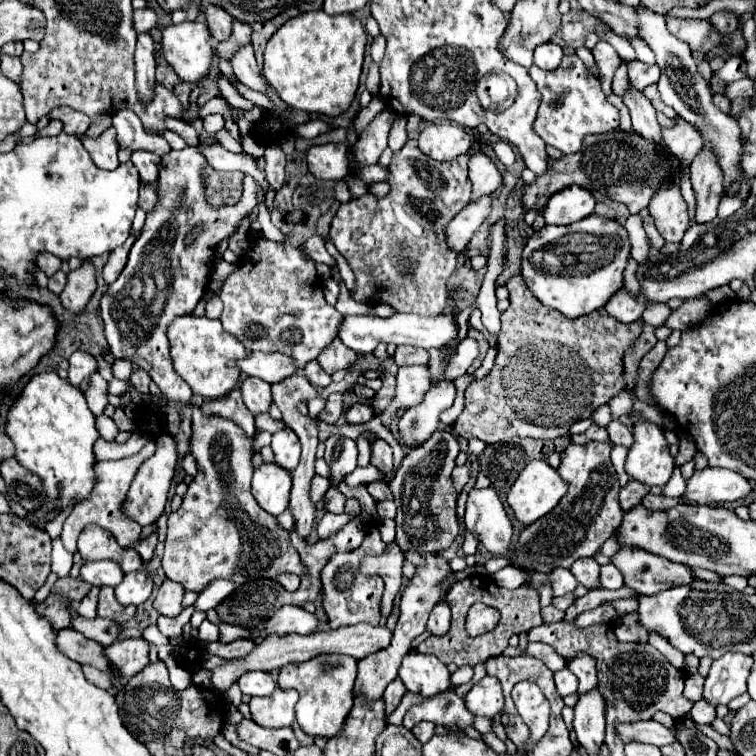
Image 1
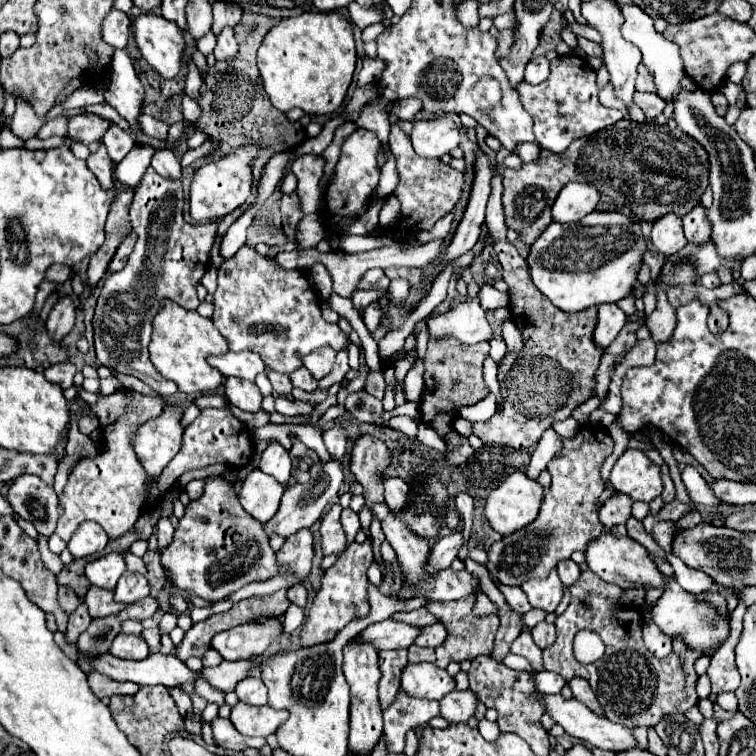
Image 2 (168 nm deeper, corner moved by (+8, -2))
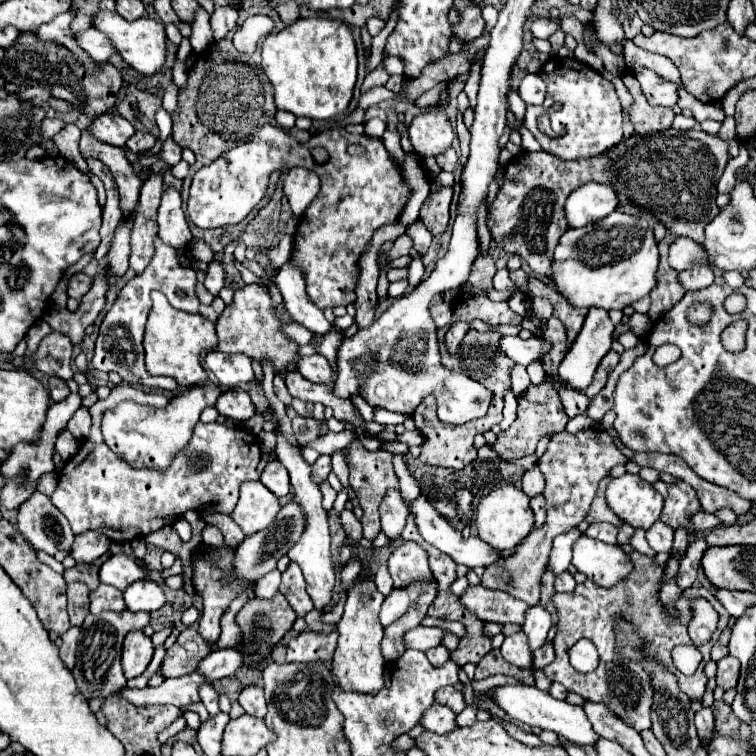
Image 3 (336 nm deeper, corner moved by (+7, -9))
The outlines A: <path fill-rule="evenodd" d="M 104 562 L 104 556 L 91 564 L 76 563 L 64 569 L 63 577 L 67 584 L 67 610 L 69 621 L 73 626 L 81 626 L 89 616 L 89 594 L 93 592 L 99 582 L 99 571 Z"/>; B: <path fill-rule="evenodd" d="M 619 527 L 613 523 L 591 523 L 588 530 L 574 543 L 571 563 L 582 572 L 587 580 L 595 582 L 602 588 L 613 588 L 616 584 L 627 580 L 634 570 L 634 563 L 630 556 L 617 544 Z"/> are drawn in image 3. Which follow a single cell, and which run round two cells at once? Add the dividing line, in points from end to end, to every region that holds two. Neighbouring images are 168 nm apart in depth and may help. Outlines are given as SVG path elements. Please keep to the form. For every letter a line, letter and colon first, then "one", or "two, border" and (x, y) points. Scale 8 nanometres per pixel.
A: two, border (67, 584), (81, 582), (91, 592)
B: two, border (584, 535), (606, 543), (616, 544)

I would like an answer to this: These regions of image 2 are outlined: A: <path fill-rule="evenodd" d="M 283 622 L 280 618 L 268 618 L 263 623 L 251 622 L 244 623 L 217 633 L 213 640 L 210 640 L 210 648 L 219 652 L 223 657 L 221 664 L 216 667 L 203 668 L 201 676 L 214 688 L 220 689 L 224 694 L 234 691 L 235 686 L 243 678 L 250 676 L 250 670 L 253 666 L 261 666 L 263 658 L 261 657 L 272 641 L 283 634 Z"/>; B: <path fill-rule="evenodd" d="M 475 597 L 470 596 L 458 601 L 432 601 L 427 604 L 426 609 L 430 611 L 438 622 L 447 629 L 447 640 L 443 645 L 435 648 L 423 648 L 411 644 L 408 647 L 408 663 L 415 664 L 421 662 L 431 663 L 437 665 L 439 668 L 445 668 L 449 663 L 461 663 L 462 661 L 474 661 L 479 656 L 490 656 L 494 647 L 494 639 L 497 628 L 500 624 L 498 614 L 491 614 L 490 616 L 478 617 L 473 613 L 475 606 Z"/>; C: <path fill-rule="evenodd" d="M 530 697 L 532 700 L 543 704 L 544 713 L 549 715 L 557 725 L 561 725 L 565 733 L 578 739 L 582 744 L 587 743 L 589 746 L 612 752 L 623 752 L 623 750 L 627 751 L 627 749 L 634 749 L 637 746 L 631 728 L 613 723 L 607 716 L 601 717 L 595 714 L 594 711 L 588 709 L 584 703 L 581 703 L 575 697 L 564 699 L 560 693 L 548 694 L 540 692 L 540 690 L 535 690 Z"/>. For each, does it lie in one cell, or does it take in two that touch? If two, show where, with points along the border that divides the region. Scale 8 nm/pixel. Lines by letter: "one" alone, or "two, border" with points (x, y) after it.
A: two, border (260, 656), (256, 655), (247, 660), (223, 660)
B: one
C: one

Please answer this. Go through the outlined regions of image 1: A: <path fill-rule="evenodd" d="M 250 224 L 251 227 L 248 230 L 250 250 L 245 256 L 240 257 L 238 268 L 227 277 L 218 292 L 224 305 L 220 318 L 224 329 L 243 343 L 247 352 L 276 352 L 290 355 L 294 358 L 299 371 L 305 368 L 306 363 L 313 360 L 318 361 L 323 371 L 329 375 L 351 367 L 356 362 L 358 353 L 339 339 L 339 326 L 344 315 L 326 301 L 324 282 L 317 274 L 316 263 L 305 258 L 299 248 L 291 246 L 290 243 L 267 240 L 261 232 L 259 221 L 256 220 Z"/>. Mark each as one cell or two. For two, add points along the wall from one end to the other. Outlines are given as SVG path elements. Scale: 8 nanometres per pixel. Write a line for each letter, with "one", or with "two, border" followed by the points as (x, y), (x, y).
A: two, border (337, 335), (326, 347), (316, 359)

